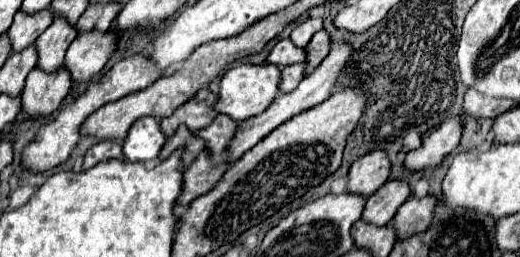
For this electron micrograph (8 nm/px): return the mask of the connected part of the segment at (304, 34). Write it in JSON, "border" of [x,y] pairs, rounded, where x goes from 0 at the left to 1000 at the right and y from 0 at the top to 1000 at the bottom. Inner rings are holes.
{"border":[[[594,62],[587,86],[579,86],[563,125],[560,125],[560,163],[567,163],[567,179],[575,187],[587,187],[590,163],[598,156],[598,140],[621,109],[621,78],[617,70],[602,70]]]}

